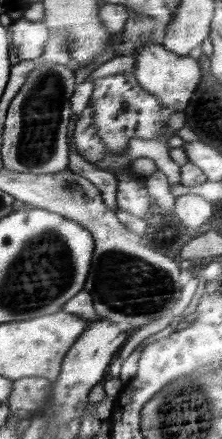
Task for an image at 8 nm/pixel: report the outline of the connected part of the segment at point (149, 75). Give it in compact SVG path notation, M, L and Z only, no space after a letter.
M147 43L135 55L138 59L135 73L141 85L157 95L168 112L185 110L198 88L199 81L202 80L199 62L189 55L179 55L161 43Z

